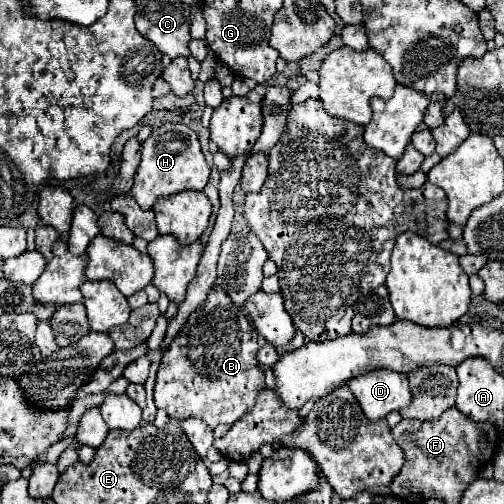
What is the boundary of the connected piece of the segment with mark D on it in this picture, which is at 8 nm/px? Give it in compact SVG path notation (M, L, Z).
M369 371L349 381L351 393L357 397L367 419L383 419L391 411L399 411L411 403L409 381L397 371Z

